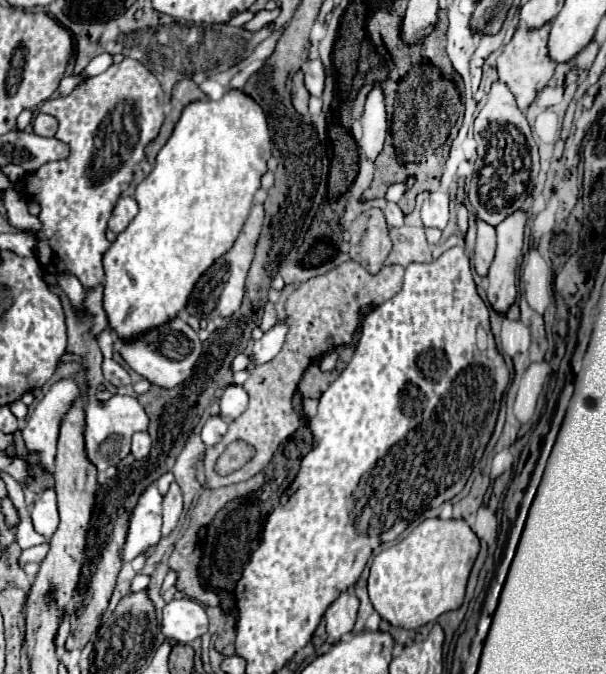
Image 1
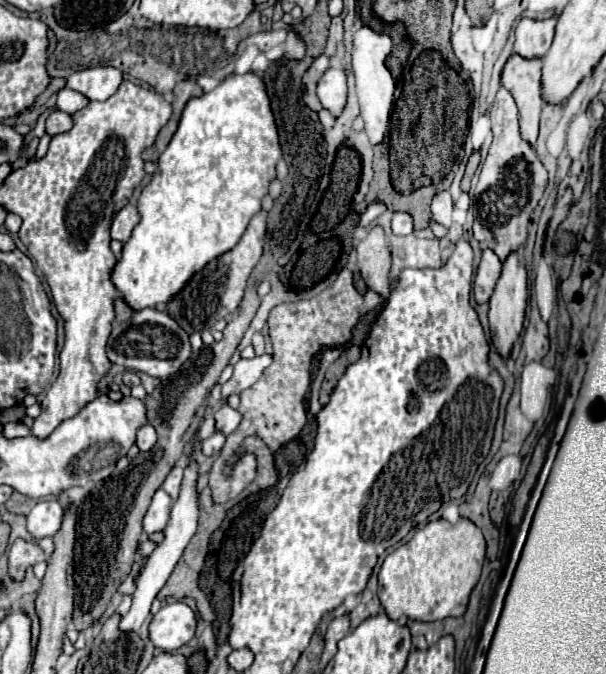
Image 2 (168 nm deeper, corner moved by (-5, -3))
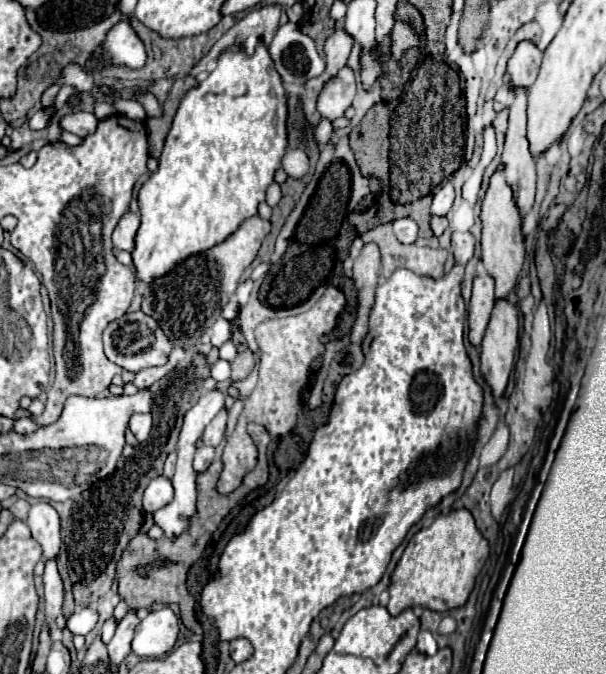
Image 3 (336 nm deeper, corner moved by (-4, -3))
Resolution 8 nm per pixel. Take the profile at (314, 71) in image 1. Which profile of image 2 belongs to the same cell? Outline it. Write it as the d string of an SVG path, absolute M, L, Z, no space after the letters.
M328 68L318 82L318 98L322 106L332 114L340 116L346 106L346 74L342 68Z

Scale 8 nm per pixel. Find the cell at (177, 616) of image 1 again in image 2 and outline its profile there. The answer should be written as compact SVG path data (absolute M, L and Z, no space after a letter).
M164 604L150 622L150 640L160 650L178 650L196 636L196 624L196 614L188 604Z

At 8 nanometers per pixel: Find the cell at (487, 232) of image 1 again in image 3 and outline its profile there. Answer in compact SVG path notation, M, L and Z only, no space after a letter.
M477 276L473 282L473 296L469 302L469 342L479 346L495 304L493 294L493 278L491 276Z

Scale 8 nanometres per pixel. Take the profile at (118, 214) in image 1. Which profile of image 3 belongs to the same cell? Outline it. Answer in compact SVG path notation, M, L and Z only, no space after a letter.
M127 212L121 220L119 220L119 224L117 224L117 228L115 228L115 232L113 232L113 246L117 248L117 250L127 250L127 252L131 252L133 248L135 248L135 234L137 234L137 230L139 230L139 214L131 214L131 212Z

